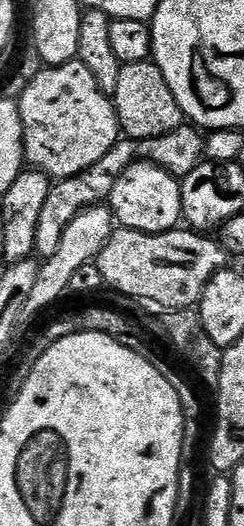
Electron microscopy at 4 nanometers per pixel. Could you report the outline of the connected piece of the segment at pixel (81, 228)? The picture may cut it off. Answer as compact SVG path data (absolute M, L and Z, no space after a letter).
M100 205L82 211L65 229L65 237L61 237L61 245L57 245L57 253L49 257L39 269L37 285L33 285L33 293L29 301L25 301L23 319L29 321L34 315L42 313L46 307L51 307L63 294L68 294L73 273L81 269L81 265L98 260L101 249L109 241L113 230L113 216L110 206Z

